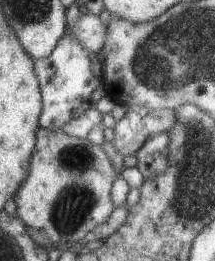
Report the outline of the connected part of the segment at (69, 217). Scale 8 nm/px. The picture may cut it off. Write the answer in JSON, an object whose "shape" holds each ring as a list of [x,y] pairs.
{"shape":[[[39,127],[35,148],[29,163],[29,172],[16,190],[17,216],[27,225],[45,232],[50,242],[58,244],[78,243],[97,225],[108,220],[115,208],[111,200],[111,186],[116,180],[115,168],[101,145],[93,145],[87,138],[72,137],[62,131],[50,131]]]}

